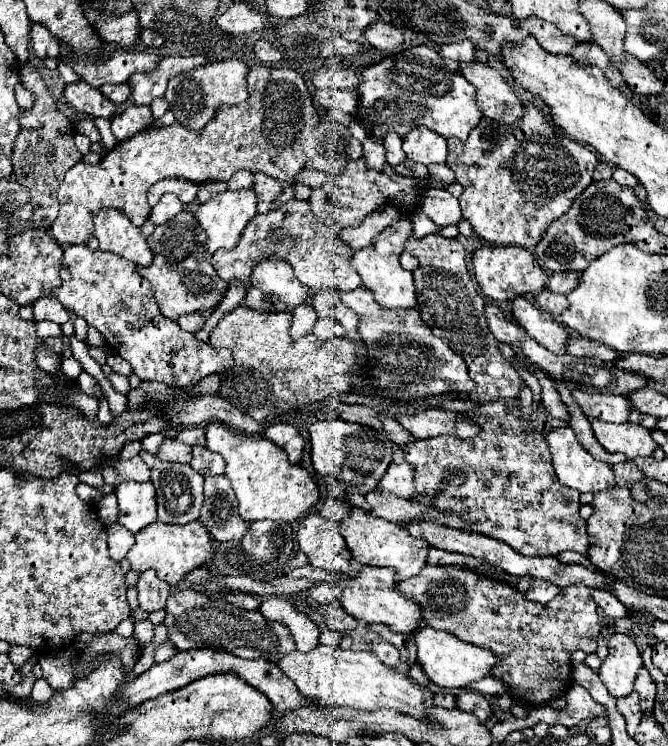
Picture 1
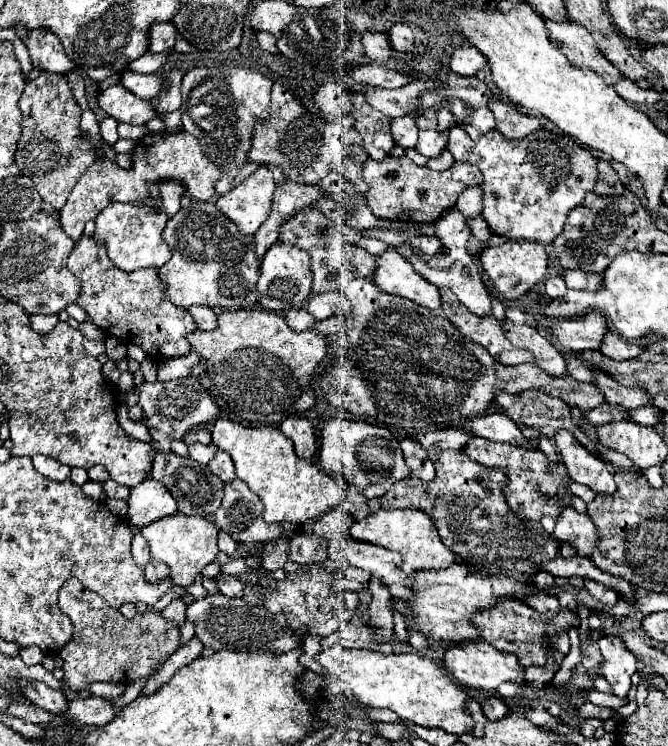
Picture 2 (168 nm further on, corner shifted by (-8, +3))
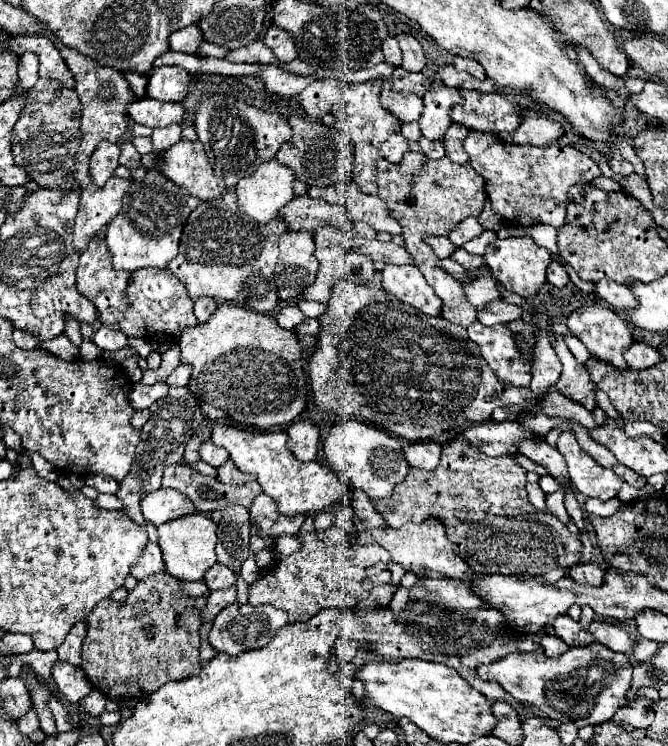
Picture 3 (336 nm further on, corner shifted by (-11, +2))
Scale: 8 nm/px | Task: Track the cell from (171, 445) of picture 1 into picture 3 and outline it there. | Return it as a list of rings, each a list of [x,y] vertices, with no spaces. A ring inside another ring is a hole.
[[[207,439],[207,441],[201,445],[201,449],[199,449],[199,457],[201,457],[205,463],[209,463],[209,465],[219,467],[219,465],[223,465],[223,463],[229,459],[229,453],[227,453],[223,447],[217,447],[211,439]]]

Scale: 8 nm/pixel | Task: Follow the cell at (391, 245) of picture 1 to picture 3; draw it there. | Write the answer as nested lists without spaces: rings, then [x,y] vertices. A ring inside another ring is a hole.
[[[385,265],[381,275],[385,293],[397,297],[403,303],[413,305],[417,311],[425,315],[441,313],[441,299],[435,295],[433,287],[425,281],[417,267]]]

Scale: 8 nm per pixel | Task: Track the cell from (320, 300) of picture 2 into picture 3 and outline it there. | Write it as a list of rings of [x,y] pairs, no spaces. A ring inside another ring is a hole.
[[[301,299],[301,301],[299,301],[299,309],[301,309],[307,317],[311,317],[311,319],[319,319],[319,317],[327,311],[327,305],[325,305],[325,303],[313,303],[313,301]]]

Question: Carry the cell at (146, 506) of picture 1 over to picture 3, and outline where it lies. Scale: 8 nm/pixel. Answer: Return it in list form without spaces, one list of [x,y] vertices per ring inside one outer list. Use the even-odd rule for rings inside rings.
[[[157,489],[157,491],[149,491],[141,495],[141,509],[143,509],[143,517],[147,523],[153,525],[161,525],[165,521],[189,515],[195,511],[191,499],[183,497],[179,491],[175,489]]]

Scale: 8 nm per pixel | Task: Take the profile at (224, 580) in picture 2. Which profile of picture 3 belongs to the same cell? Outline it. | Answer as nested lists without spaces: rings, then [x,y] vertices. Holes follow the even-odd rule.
[[[217,563],[217,565],[213,565],[213,567],[207,571],[207,575],[205,575],[205,583],[207,583],[209,591],[229,589],[229,587],[235,587],[237,577],[235,577],[235,573],[233,573],[229,567]]]

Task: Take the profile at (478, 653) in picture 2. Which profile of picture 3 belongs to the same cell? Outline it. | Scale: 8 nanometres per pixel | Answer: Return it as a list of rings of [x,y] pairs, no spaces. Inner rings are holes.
[[[593,643],[587,647],[571,647],[559,657],[547,657],[543,653],[511,653],[489,665],[477,667],[477,675],[483,681],[497,681],[509,695],[539,707],[549,719],[555,719],[559,723],[575,721],[577,727],[605,723],[613,717],[613,713],[619,707],[625,705],[625,693],[631,687],[631,671],[633,671],[633,665],[627,655],[615,653],[601,643]]]

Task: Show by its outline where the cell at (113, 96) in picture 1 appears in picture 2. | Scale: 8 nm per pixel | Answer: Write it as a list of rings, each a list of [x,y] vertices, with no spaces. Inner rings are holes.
[[[126,70],[122,74],[122,86],[128,88],[132,94],[144,100],[154,100],[160,90],[164,90],[164,76],[162,74],[140,74]]]

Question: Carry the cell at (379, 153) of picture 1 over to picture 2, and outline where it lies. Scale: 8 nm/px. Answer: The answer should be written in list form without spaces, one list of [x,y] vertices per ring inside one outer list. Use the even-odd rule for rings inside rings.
[[[352,92],[350,100],[352,100],[350,114],[356,120],[354,130],[362,134],[366,152],[374,160],[386,158],[388,152],[396,146],[390,132],[390,120],[382,116],[378,110],[374,110],[362,92]]]

